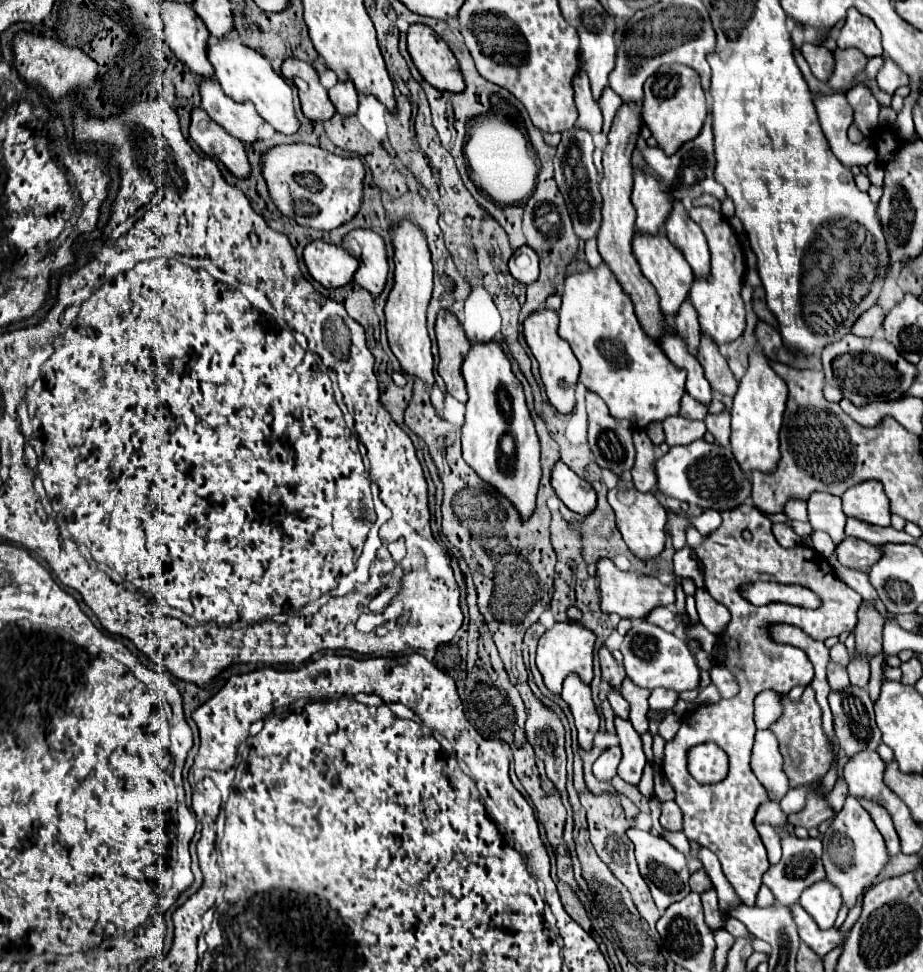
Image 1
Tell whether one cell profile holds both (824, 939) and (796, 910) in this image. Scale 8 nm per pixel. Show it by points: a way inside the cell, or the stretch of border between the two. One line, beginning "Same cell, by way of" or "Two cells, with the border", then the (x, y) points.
Same cell, by way of (824, 940)

